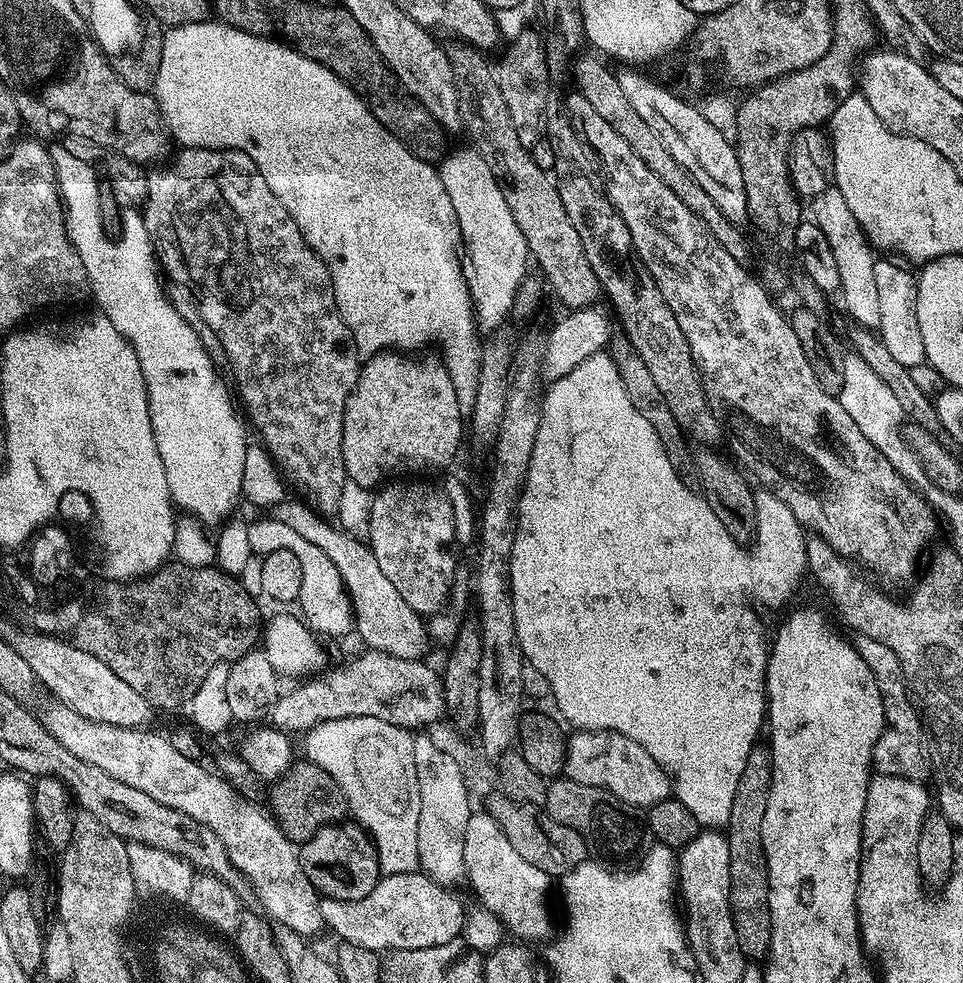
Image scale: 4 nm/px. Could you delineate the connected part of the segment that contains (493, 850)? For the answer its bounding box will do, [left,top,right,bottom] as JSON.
[464,814,550,942]

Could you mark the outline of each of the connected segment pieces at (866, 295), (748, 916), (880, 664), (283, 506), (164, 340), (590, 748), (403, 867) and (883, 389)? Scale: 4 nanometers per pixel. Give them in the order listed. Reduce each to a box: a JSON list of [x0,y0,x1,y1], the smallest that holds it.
[[811,186,879,329],[726,748,772,962],[854,635,930,786],[270,498,430,659],[50,142,250,525],[563,730,673,810],[303,717,420,876],[838,354,926,483]]

